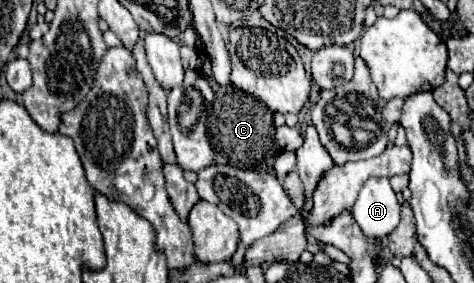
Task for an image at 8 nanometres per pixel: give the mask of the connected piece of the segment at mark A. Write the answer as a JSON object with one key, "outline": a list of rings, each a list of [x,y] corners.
{"outline":[[[370,178],[364,182],[352,206],[352,216],[370,238],[384,238],[398,226],[400,204],[388,178]]]}

